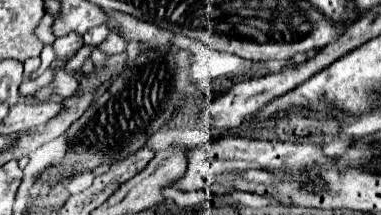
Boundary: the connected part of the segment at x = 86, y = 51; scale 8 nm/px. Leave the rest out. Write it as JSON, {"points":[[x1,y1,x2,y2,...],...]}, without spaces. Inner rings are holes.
{"points":[[85,45,85,47,81,47,81,51,75,55,75,59,73,61,69,61,69,65,67,65,67,71,69,73,73,73,75,69,79,69,81,65,83,65,83,61,91,55,91,51,93,51,93,47,89,47,89,45]]}

